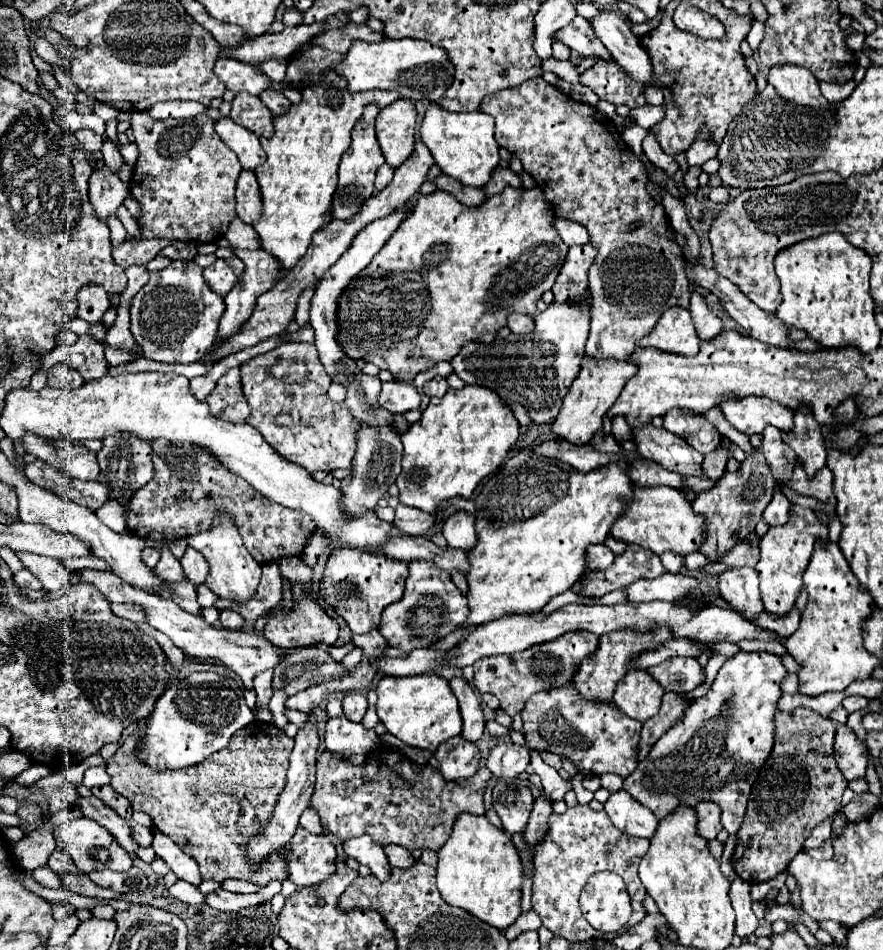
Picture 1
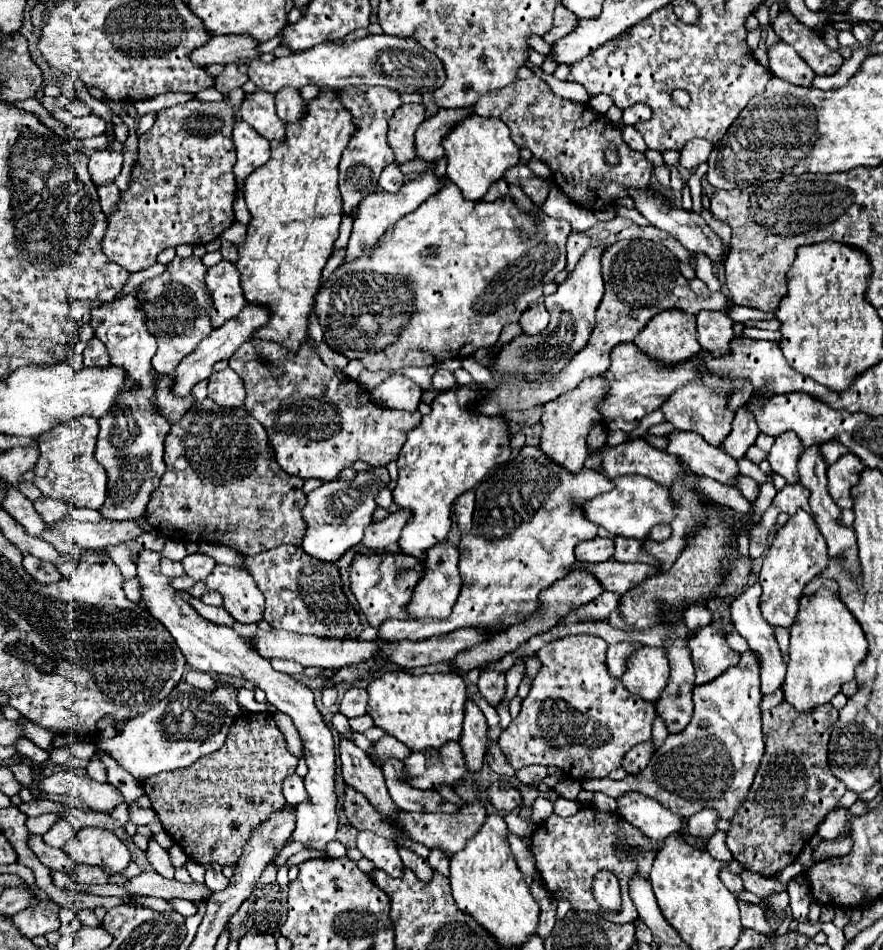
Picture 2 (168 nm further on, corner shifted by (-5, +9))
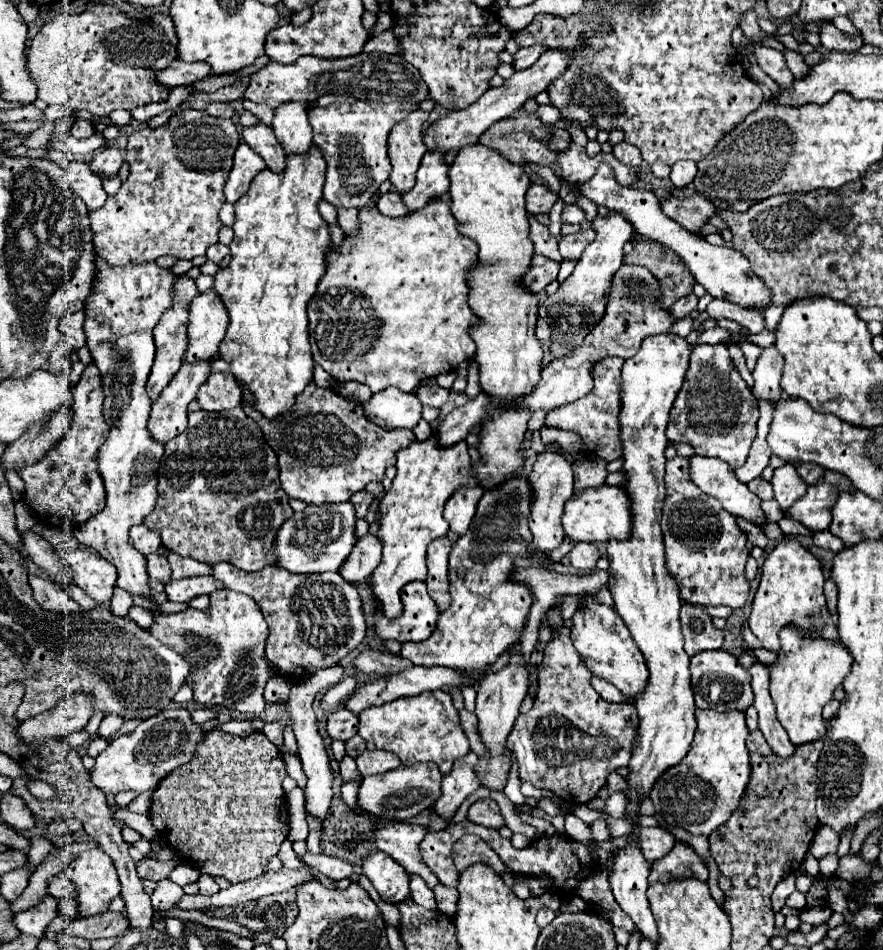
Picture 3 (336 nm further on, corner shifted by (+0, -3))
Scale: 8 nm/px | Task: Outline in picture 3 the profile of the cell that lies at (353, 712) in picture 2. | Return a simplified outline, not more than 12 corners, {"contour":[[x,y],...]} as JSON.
{"contour":[[348,708],[328,716],[330,738],[348,740],[358,732],[358,716]]}

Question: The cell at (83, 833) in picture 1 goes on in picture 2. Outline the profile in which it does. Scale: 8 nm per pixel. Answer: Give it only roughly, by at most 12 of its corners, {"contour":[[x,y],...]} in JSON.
{"contour":[[81,828],[63,848],[73,862],[119,874],[131,862],[109,830]]}

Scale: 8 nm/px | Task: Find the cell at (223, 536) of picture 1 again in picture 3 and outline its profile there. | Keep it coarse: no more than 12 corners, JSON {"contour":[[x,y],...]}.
{"contour":[[240,592],[162,614],[150,628],[176,652],[186,634],[220,654],[188,676],[194,700],[264,710],[266,620]]}

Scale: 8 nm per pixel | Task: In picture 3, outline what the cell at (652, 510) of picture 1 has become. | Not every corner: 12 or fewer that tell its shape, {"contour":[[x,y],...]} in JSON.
{"contour":[[602,484],[570,498],[562,526],[574,542],[632,536],[630,496]]}

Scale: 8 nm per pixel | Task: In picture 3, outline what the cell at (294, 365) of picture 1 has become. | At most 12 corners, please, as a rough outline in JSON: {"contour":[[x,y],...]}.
{"contour":[[310,382],[290,412],[242,408],[306,504],[382,482],[412,430],[384,430],[362,404]]}

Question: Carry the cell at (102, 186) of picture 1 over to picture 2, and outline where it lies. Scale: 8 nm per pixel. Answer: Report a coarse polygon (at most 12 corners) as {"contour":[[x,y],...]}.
{"contour":[[111,148],[89,156],[97,186],[113,182],[123,166],[121,152]]}

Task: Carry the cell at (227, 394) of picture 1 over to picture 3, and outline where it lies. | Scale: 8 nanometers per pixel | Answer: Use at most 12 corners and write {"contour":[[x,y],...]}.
{"contour":[[212,372],[200,408],[222,412],[242,404],[230,372]]}

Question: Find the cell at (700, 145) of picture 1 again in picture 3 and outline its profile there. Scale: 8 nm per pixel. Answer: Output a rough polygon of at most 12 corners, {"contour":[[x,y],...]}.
{"contour":[[694,160],[672,166],[670,180],[678,188],[688,186],[696,176]]}

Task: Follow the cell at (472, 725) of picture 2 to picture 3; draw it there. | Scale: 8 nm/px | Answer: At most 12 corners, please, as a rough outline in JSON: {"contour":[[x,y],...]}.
{"contour":[[478,756],[456,760],[442,780],[436,812],[452,818],[458,806],[480,788]]}

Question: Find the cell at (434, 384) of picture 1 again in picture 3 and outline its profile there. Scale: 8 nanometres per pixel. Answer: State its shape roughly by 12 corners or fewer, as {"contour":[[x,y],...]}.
{"contour":[[418,386],[422,404],[442,408],[450,392],[434,386]]}

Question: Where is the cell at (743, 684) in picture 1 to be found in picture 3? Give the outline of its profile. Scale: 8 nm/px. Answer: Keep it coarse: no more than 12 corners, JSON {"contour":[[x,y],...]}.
{"contour":[[696,710],[688,756],[650,798],[710,836],[750,780],[744,712]]}

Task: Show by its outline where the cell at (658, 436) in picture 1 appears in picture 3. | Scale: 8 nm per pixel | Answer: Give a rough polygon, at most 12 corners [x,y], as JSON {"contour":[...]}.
{"contour":[[692,456],[692,482],[730,514],[766,522],[760,498],[726,462]]}

